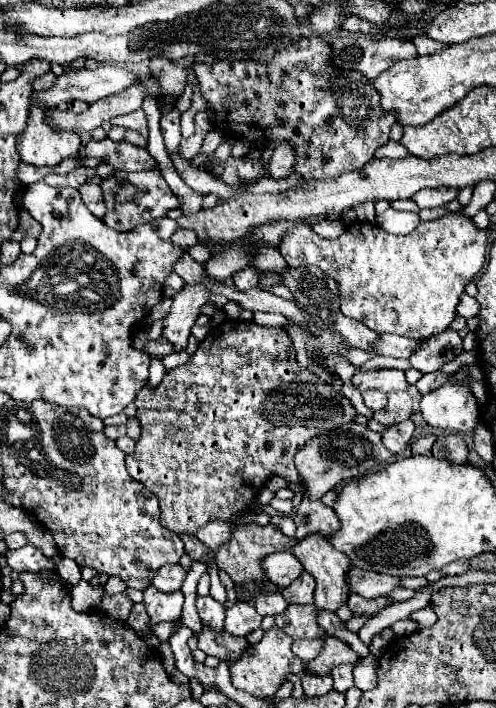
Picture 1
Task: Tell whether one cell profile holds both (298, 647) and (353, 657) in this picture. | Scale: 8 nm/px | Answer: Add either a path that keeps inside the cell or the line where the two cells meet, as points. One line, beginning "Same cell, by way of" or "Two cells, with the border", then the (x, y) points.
Two cells, with the border (306, 663), (314, 660), (314, 657), (321, 653), (329, 635)

